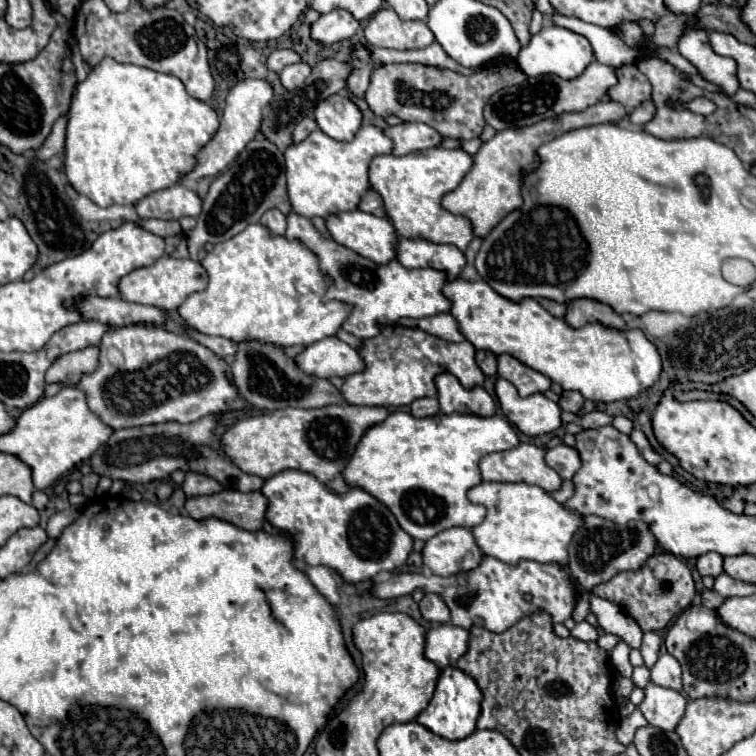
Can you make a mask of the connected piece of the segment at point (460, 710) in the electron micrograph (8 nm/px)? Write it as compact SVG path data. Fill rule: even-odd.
M456 666L442 668L434 696L428 702L428 706L418 714L416 722L420 722L422 726L426 726L428 730L432 730L434 734L446 740L462 740L476 730L476 718L480 714L480 700L482 700L482 692L470 676L466 676Z

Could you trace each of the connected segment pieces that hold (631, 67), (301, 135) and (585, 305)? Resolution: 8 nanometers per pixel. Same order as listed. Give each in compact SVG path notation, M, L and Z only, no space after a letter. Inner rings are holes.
M626 64L616 68L616 76L618 84L608 90L608 96L610 100L624 104L628 112L632 112L638 104L650 98L652 86L646 80L646 76L636 68L636 64Z
M304 118L296 128L294 128L294 142L300 142L300 140L304 140L312 130L316 130L318 128L318 124L316 124L316 120L314 118Z
M588 298L572 300L568 304L564 320L572 328L580 328L582 324L588 324L588 322L600 322L600 324L606 324L606 328L618 328L618 330L626 328L622 316L616 314L610 306L596 300L588 300Z

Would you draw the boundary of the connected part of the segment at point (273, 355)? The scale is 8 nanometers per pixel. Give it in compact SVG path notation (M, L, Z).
M240 342L236 360L232 364L234 380L238 382L240 394L244 396L246 404L254 410L278 410L284 406L296 408L324 408L330 404L344 406L346 400L342 392L330 384L330 380L322 380L316 376L308 376L296 368L294 360L282 354L282 348L260 344L260 342Z

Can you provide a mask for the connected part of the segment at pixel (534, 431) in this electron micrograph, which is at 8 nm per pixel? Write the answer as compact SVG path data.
M498 378L496 396L506 418L526 436L542 436L562 428L560 406L548 400L544 394L520 398L508 380Z

